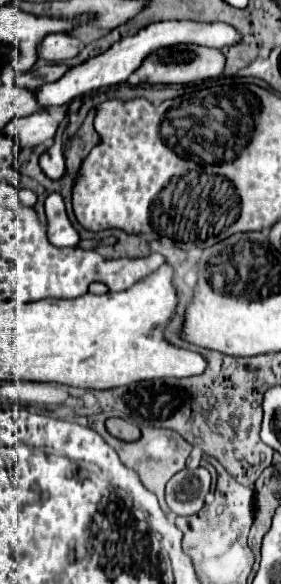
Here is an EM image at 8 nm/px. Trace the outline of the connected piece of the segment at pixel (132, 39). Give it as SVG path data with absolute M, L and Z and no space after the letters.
M188 19L186 21L158 21L158 23L146 25L136 35L128 35L128 37L116 41L106 53L96 55L96 57L72 67L64 77L60 77L52 85L43 85L34 91L36 91L36 97L38 97L41 107L61 106L72 101L74 97L83 97L102 87L126 81L142 65L142 61L148 57L148 53L154 53L162 47L172 47L172 45L180 45L180 43L196 43L196 45L224 49L230 45L238 45L240 41L242 41L242 33L236 27L222 23L222 21L214 21L214 23L188 21Z

